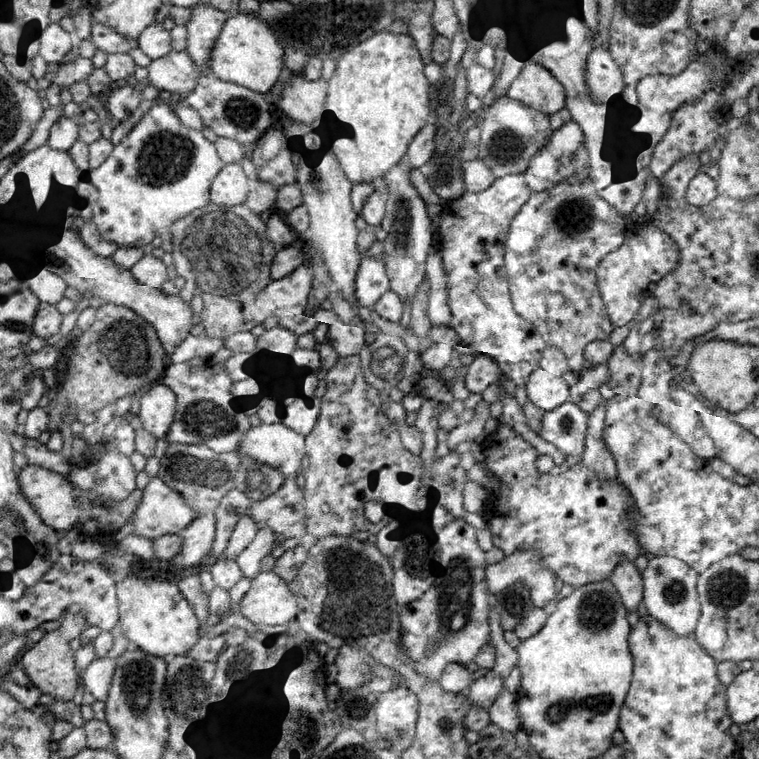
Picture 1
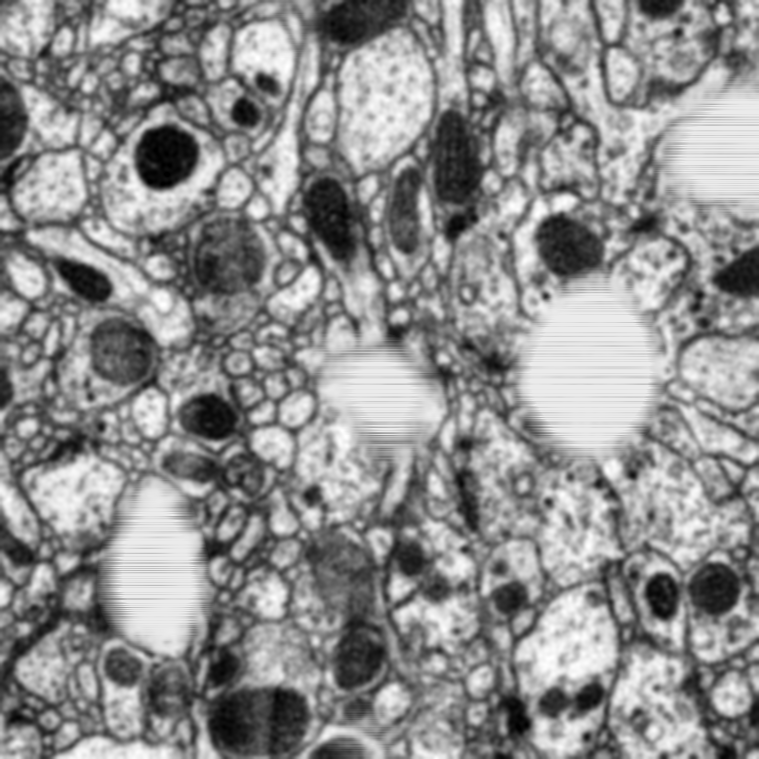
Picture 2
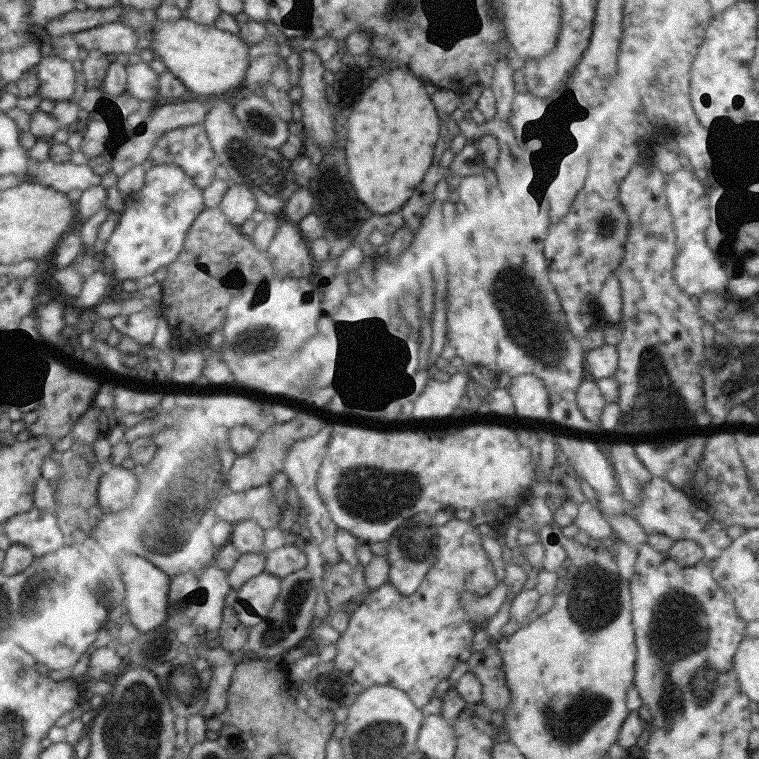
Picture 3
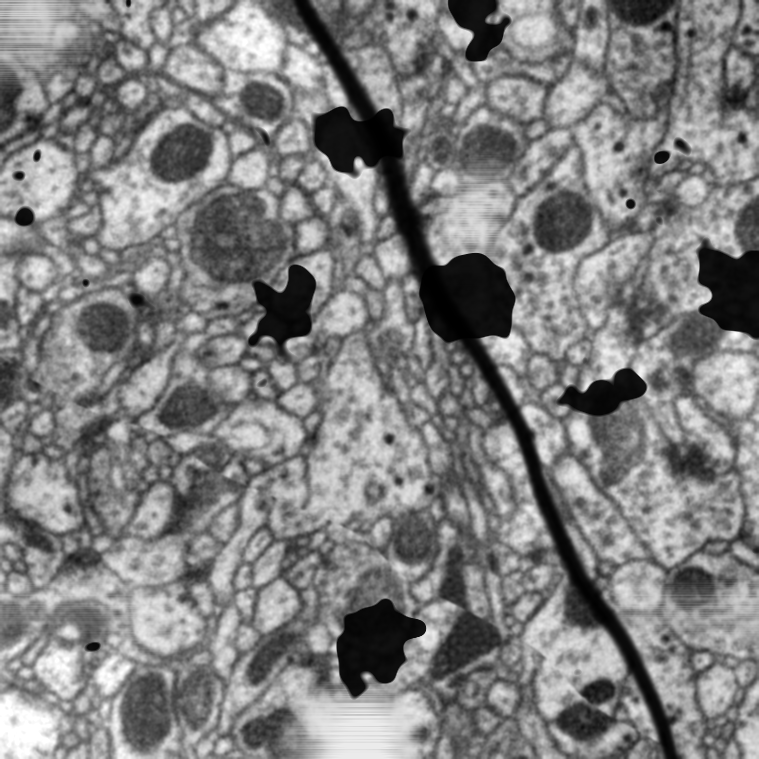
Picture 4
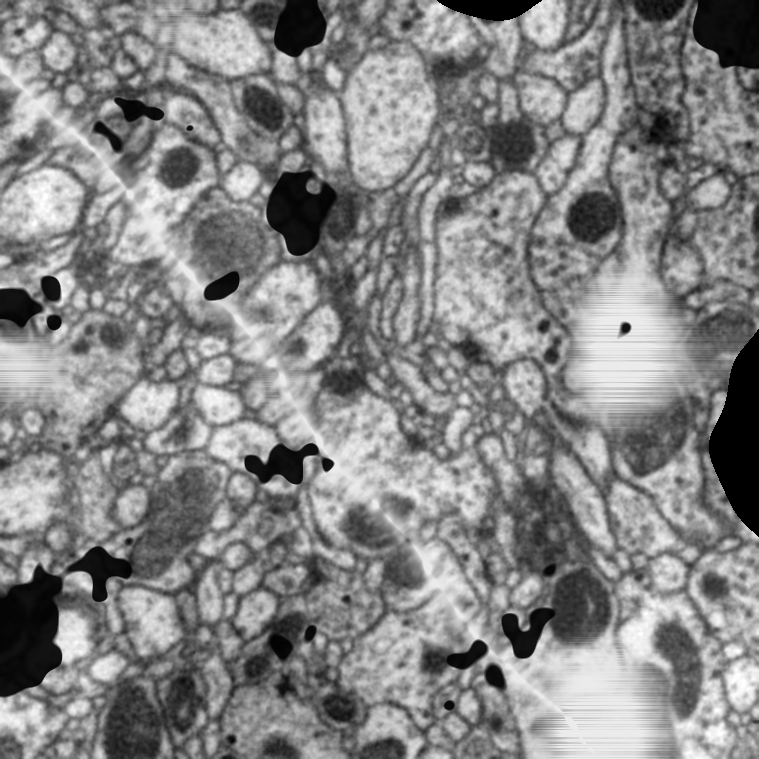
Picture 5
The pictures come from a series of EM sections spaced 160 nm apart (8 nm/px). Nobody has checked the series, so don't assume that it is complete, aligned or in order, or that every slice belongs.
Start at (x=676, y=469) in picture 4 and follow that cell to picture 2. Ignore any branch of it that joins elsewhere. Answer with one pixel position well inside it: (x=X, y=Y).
(x=668, y=509)

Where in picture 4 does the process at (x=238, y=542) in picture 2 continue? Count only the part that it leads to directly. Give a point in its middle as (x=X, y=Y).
(x=268, y=568)

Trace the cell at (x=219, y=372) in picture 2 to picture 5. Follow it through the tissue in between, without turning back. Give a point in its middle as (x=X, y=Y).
(x=188, y=432)

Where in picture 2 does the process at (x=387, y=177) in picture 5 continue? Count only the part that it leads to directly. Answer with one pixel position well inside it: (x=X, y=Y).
(x=387, y=91)

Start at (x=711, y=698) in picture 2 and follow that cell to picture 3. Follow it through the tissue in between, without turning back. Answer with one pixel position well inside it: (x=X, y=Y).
(x=757, y=667)

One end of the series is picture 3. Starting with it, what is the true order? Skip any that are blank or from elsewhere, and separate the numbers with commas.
3, 5, 4, 1, 2

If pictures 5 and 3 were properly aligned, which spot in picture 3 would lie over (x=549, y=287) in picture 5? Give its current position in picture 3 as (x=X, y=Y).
(x=559, y=302)

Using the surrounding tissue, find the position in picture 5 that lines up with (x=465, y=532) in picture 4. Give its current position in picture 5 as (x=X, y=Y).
(x=455, y=542)

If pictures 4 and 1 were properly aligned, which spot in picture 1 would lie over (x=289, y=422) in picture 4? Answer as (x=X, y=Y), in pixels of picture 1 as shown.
(x=290, y=441)

